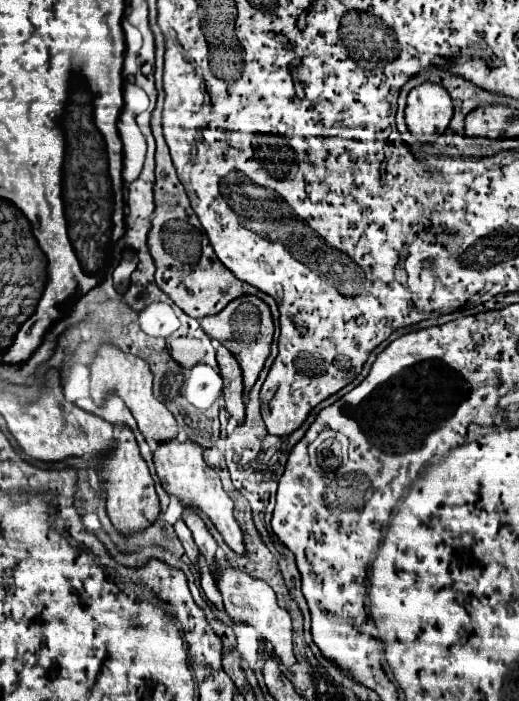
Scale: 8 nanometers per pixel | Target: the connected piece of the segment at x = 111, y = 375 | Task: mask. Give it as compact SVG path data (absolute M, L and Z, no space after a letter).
M103 344L99 348L99 352L91 364L91 398L93 398L93 402L97 406L103 406L103 402L109 394L119 396L125 402L125 406L131 410L133 418L137 420L137 426L139 426L143 438L149 444L161 444L161 442L177 438L179 426L177 426L173 414L167 410L167 406L161 404L153 396L151 384L153 384L153 374L145 360L141 360L133 354L125 354L115 346L111 348L111 344Z

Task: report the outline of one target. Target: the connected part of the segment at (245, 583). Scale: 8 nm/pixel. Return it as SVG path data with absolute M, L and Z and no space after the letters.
M219 566L219 568L221 568L219 592L223 596L225 612L229 614L231 622L243 622L243 624L253 626L261 634L261 638L271 644L271 650L281 660L281 664L285 668L293 666L295 654L293 654L293 640L291 640L291 616L287 610L279 608L275 592L263 580L251 578L237 568L231 568L231 566Z

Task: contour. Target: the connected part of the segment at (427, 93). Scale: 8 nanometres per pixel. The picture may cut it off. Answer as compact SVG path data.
M421 84L415 90L411 90L407 98L407 108L405 108L405 122L409 132L415 134L421 144L435 144L435 138L447 130L451 118L453 118L453 104L443 86Z

